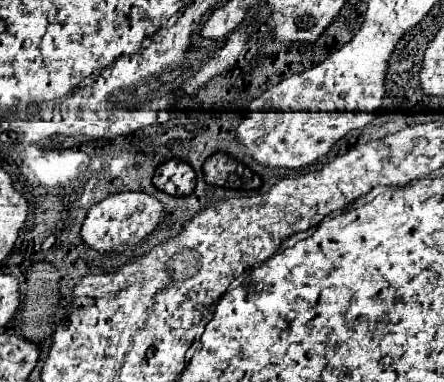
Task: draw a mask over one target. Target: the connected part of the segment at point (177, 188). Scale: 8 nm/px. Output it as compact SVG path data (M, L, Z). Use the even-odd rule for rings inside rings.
M168 159L156 167L154 185L168 195L188 195L194 189L194 171L186 161Z

